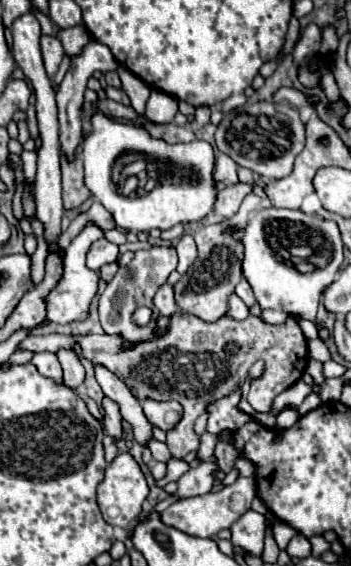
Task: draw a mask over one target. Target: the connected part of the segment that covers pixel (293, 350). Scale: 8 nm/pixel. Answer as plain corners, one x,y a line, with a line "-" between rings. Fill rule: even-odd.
175,312
169,318
165,336
157,336
157,340
143,340
141,344
127,346
125,340
121,340
121,336
113,336
113,334
89,334
89,336
47,334
47,336
27,336
23,342
19,342
17,350
29,350
29,352
37,354
37,352
45,352
45,350
47,352
57,352
61,348
75,350
75,346
81,348
83,358
87,358
91,362
99,362
99,364
107,366
113,374
117,374
125,382
125,386
133,392
133,396
137,396
137,400
145,400
145,398
153,398
157,402
177,400
183,406
183,416
181,416
179,424
167,432
167,446
169,446
169,452
173,454
173,458
185,458
189,452
199,448
201,438
193,430
195,420
199,418
199,414
203,414
207,410
209,404
213,404
219,398
225,398
233,390
237,390
249,378
249,368
257,360
265,362
265,370
263,370
261,378
251,380
251,390
247,394
247,402
257,412
265,412
265,414
271,412
273,400
285,388
293,386
303,376
307,360
309,360
307,358
307,340
305,340
299,324
293,322
293,320
287,320
281,326
263,324
263,320
257,318
257,316
247,316
245,320
233,320
229,316
223,316
217,322
203,322
197,316
183,314
183,312

